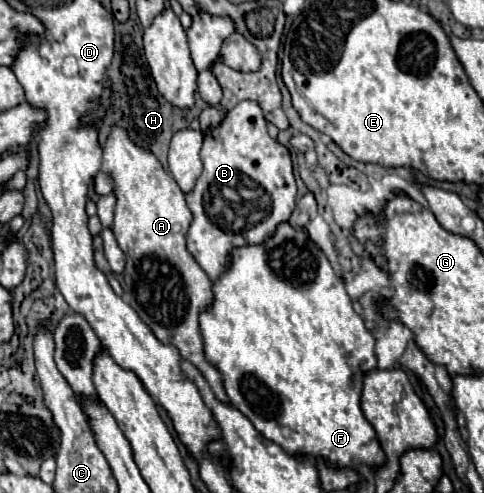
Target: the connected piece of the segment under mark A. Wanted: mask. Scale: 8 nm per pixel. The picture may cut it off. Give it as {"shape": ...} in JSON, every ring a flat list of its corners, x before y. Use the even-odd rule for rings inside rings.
{"shape":[[118,127,112,129,112,133,106,141,102,169,106,173,110,173,116,183,114,195,118,197,118,203,114,209,112,231,116,235,120,249,126,255,124,301,134,307,138,317,154,331,154,335,160,343,168,343,168,345,178,347,180,355,186,361,194,363,194,367,198,367,198,371,202,371,204,379,210,383,210,389,214,391,214,395,218,395,218,399,222,399,222,403,230,403,230,399,224,391,222,373,218,371,216,365,212,365,206,359,204,347,202,347,202,335,198,331,198,311,202,311,202,307,210,307,210,299,214,299,214,293,210,291,212,281,208,279,206,271,202,271,202,267,198,267,198,263,194,263,194,257,190,255,190,251,186,251,186,231,190,227,192,215,190,215,190,209,186,207,184,193,176,185,174,177,162,169,160,161,152,153,136,147,128,139,126,131,118,129]]}

